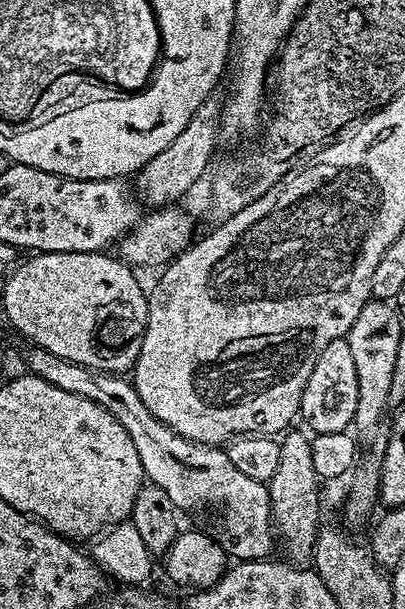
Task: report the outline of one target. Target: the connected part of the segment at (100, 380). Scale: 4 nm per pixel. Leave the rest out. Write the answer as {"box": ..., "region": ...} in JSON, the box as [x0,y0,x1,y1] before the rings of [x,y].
{"box":[29,348,276,562],"region":[[[34,348],[31,351],[29,373],[48,380],[48,384],[56,384],[56,388],[64,388],[64,392],[72,392],[75,396],[84,396],[84,400],[100,404],[108,412],[112,412],[112,416],[116,416],[120,424],[124,424],[124,432],[128,432],[136,453],[140,455],[143,475],[150,484],[164,489],[178,512],[187,510],[190,514],[211,514],[214,518],[223,518],[226,521],[219,524],[216,539],[231,559],[238,562],[257,562],[271,557],[270,549],[273,548],[274,542],[276,543],[276,534],[272,529],[270,487],[267,483],[252,480],[252,476],[244,476],[244,472],[240,472],[240,468],[236,468],[236,464],[228,460],[222,446],[205,446],[196,440],[188,440],[172,428],[168,428],[168,424],[156,420],[156,416],[148,412],[144,400],[140,400],[140,392],[136,392],[129,377],[107,370],[97,370],[84,364],[65,362],[63,358],[47,350]]]}

